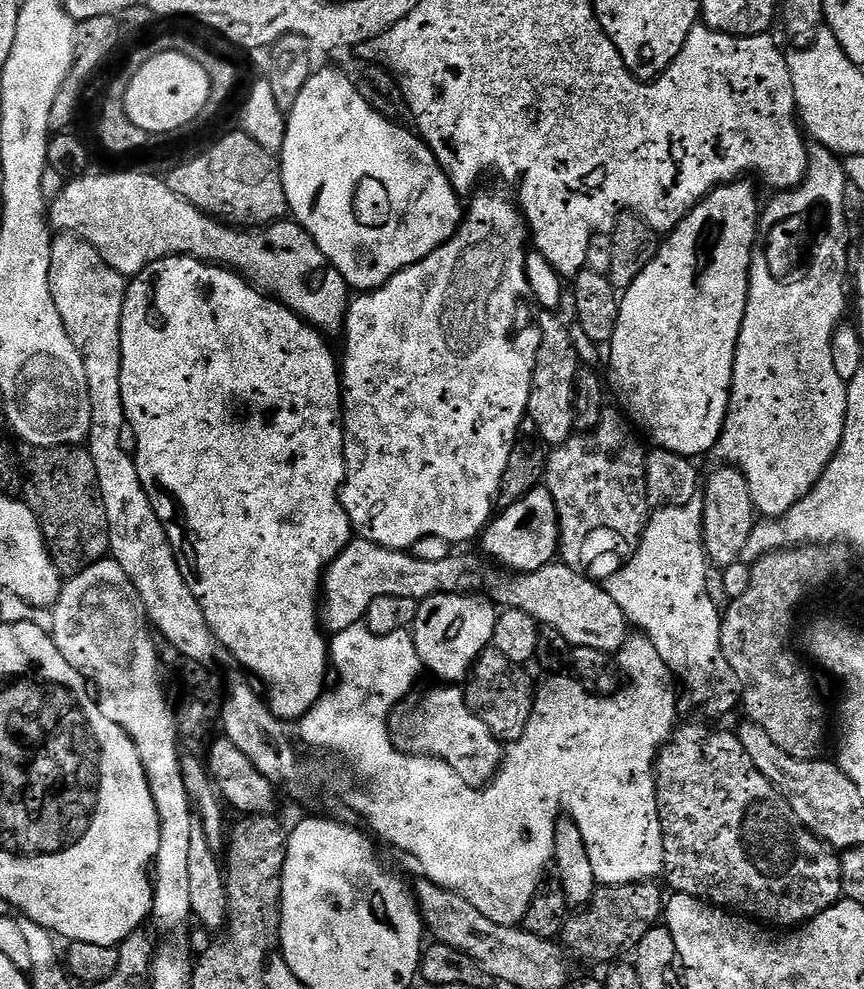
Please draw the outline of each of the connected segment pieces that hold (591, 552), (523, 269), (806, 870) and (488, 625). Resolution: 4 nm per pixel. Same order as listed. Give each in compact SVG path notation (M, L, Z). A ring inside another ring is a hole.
M605 411L597 428L592 432L574 434L566 443L555 445L549 451L543 479L550 498L554 498L560 523L559 559L567 568L573 568L575 572L591 577L597 582L605 581L608 576L623 567L625 561L631 559L639 548L640 539L650 517L650 505L646 494L648 458L646 447L644 448L645 441L638 435L629 417L623 411L615 411Z
M476 196L471 197L472 205L467 205L460 221L460 228L455 234L447 240L438 250L434 250L422 262L418 262L409 268L403 268L398 274L391 276L386 283L380 288L375 288L372 292L366 292L357 295L348 305L348 318L344 322L342 341L344 340L344 356L342 352L342 411L344 414L344 486L340 490L340 501L344 504L344 509L348 515L349 522L352 523L353 533L361 540L369 540L383 548L395 548L397 550L410 550L418 538L433 536L434 538L446 538L454 546L460 546L463 540L472 540L481 535L484 529L488 527L493 519L492 504L497 503L500 494L500 483L502 474L506 474L506 462L510 459L510 450L516 444L518 437L521 435L520 423L525 423L528 415L528 403L530 402L530 390L532 389L532 371L536 365L536 355L540 345L539 327L524 328L517 334L516 340L512 335L516 332L516 323L524 316L524 299L529 299L528 290L528 253L530 248L530 233L528 230L528 221L524 218L524 213L520 211L515 203L512 204L504 196Z
M681 723L673 731L672 737L661 748L660 755L656 757L656 797L658 798L658 814L662 822L662 838L664 839L662 876L663 879L668 879L669 889L672 892L697 896L700 900L706 900L709 904L716 905L717 908L763 922L768 926L776 926L772 924L788 924L784 926L807 924L818 914L822 914L830 906L839 902L844 896L840 856L800 823L800 819L792 813L790 806L784 801L784 795L761 774L758 766L754 766L750 754L746 754L744 749L744 740L741 737L736 737L732 732L719 732L718 729L707 728L704 724L683 724Z
M463 591L440 592L437 596L419 601L416 621L410 629L421 665L427 671L429 668L440 679L437 681L448 686L467 681L477 660L492 644L498 615L497 605L487 599L475 600L468 595L472 594Z

